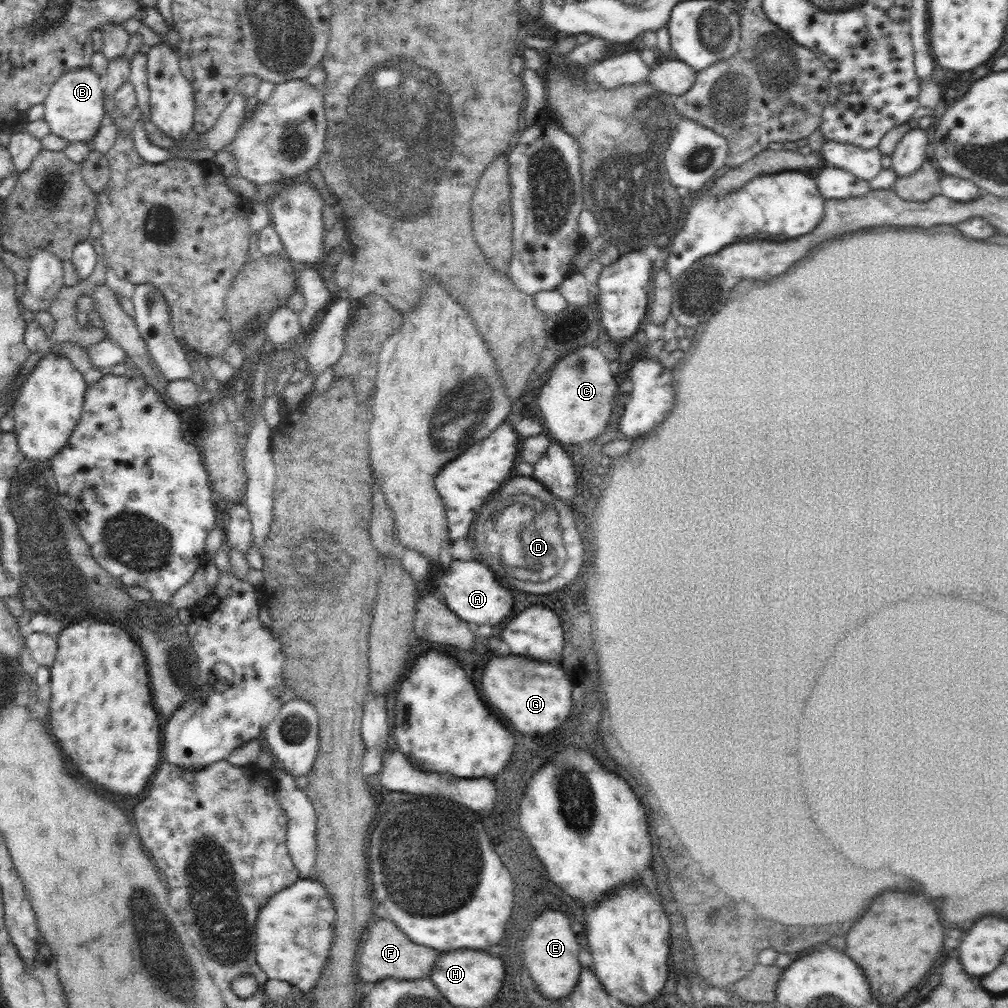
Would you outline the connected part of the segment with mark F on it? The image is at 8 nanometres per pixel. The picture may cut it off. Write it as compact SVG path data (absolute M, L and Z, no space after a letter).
M381 913L381 919L374 925L368 926L365 935L361 938L360 949L356 954L355 972L363 982L376 983L383 978L418 980L431 976L439 953L436 949L412 942L402 930Z

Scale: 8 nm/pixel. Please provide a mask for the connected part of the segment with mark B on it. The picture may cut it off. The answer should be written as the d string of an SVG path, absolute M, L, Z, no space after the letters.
M92 67L64 71L48 92L44 100L44 120L49 124L52 134L61 136L69 142L92 143L100 121L105 117L106 108L104 76L94 72Z

